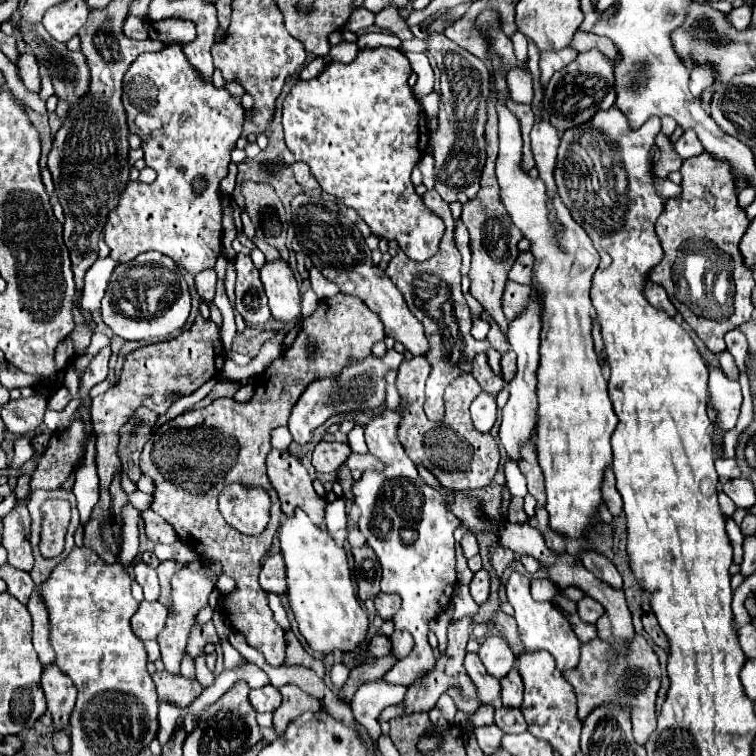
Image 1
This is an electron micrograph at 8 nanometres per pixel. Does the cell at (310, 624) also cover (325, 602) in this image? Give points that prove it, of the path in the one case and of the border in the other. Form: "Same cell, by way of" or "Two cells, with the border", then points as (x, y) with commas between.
Same cell, by way of (322, 615)

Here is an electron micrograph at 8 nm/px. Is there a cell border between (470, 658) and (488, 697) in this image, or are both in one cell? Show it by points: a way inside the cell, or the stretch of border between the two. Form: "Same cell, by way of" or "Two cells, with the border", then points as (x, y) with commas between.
Same cell, by way of (470, 662)

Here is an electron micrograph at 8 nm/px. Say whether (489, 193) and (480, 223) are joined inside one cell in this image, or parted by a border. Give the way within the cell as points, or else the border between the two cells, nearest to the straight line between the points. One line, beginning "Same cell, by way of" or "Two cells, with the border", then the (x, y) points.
Same cell, by way of (482, 208)

